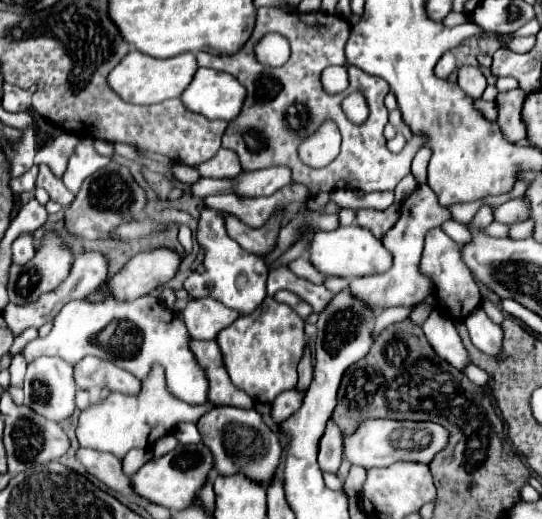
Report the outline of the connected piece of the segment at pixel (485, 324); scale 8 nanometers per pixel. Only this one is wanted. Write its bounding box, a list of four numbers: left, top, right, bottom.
[465,307,503,357]

